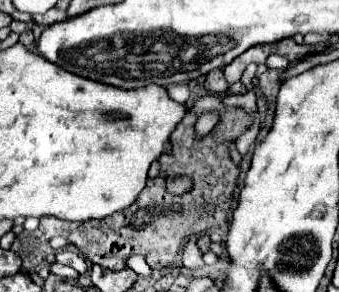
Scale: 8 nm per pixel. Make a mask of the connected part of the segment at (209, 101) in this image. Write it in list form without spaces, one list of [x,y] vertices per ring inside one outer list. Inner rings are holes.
[[[205,96],[195,102],[193,110],[187,112],[187,116],[177,124],[177,128],[171,134],[171,150],[165,152],[161,162],[161,176],[155,180],[147,180],[147,186],[141,190],[139,198],[125,210],[115,212],[113,216],[107,216],[105,220],[89,220],[89,222],[65,222],[57,218],[41,218],[39,230],[45,234],[45,238],[63,236],[71,240],[81,254],[91,262],[99,264],[111,270],[125,268],[125,262],[129,254],[139,252],[147,256],[147,264],[151,268],[163,268],[175,260],[175,256],[181,252],[183,244],[189,242],[189,238],[201,232],[207,232],[215,226],[221,226],[229,220],[229,212],[233,210],[233,190],[239,176],[239,168],[233,164],[227,142],[237,140],[237,136],[251,124],[251,118],[235,108],[223,114],[221,122],[215,126],[219,128],[219,140],[213,136],[197,138],[193,132],[193,124],[201,112],[207,110],[219,110],[221,98],[219,96]],[[163,174],[187,174],[193,178],[193,190],[183,196],[171,196],[165,192],[165,176]]]

